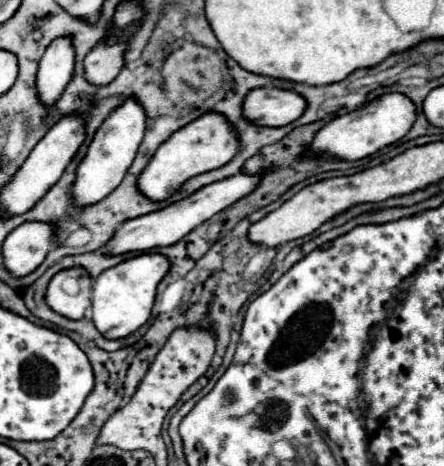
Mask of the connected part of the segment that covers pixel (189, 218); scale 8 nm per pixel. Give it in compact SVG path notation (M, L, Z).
M235 174L235 176L231 176L227 180L209 184L205 188L197 190L195 194L187 196L185 200L179 200L177 204L169 204L167 208L155 210L153 214L145 214L145 216L139 216L135 220L123 222L119 226L117 234L109 240L107 250L111 254L125 254L125 252L147 252L151 248L175 244L185 234L189 234L193 228L197 228L199 224L209 220L213 214L217 214L223 208L231 206L235 200L247 196L251 190L255 190L255 186L257 186L257 178L255 176L245 176L245 174Z

